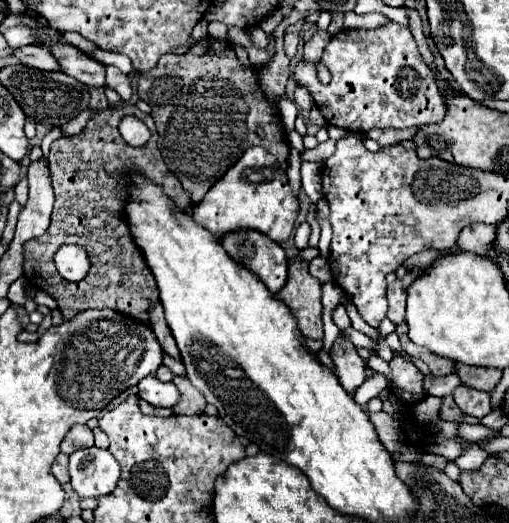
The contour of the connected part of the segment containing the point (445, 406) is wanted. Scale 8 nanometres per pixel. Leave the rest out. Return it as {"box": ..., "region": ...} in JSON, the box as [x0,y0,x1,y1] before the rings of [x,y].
{"box":[440,394,478,424],"region":[[[450,394],[442,398],[442,414],[440,414],[440,418],[444,418],[444,420],[454,420],[454,422],[458,422],[460,418],[464,418],[466,422],[472,422],[472,424],[478,422],[476,418],[468,418],[468,416],[464,416],[464,414],[460,412],[460,408],[456,408],[456,404],[454,404],[454,400],[452,400]]]}

